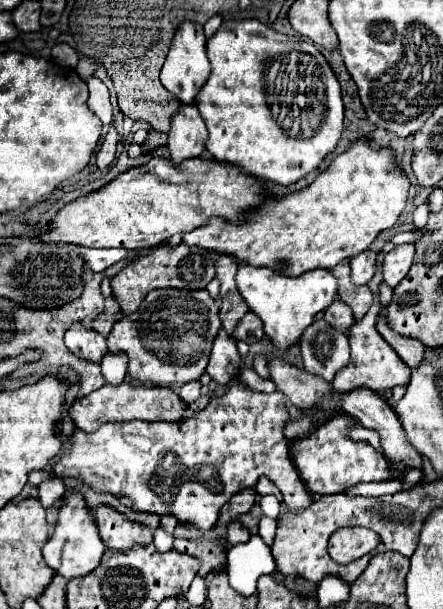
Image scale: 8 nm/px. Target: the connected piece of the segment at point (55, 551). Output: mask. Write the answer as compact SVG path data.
M65 494L65 504L59 510L59 520L55 526L55 534L45 542L43 546L43 558L49 568L53 568L63 578L81 578L83 574L89 574L99 566L101 556L105 552L105 546L97 534L97 524L91 516L91 512L85 506L85 500L81 494Z

